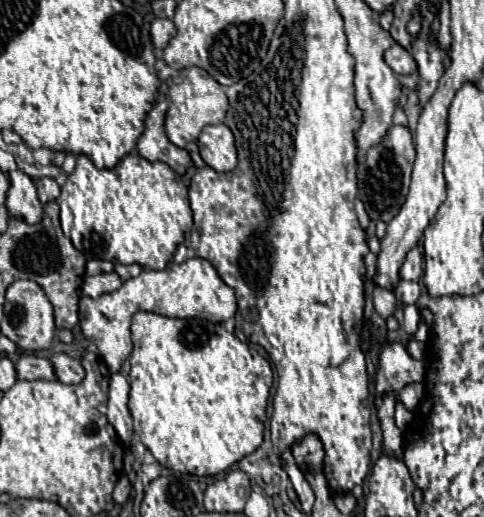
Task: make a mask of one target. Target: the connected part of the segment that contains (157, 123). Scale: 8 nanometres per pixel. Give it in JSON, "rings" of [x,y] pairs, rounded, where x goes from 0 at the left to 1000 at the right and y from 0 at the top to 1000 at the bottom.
{"rings":[[[331,176],[318,207],[302,222],[302,234],[298,234],[302,246],[285,269],[281,288],[298,308],[306,308],[314,315],[335,311],[335,315],[351,319],[360,335],[376,338],[384,331],[384,323],[397,319],[397,308],[384,288],[372,288],[347,273],[347,265],[339,257],[343,211],[347,211],[347,191],[343,191],[339,176]]]}

